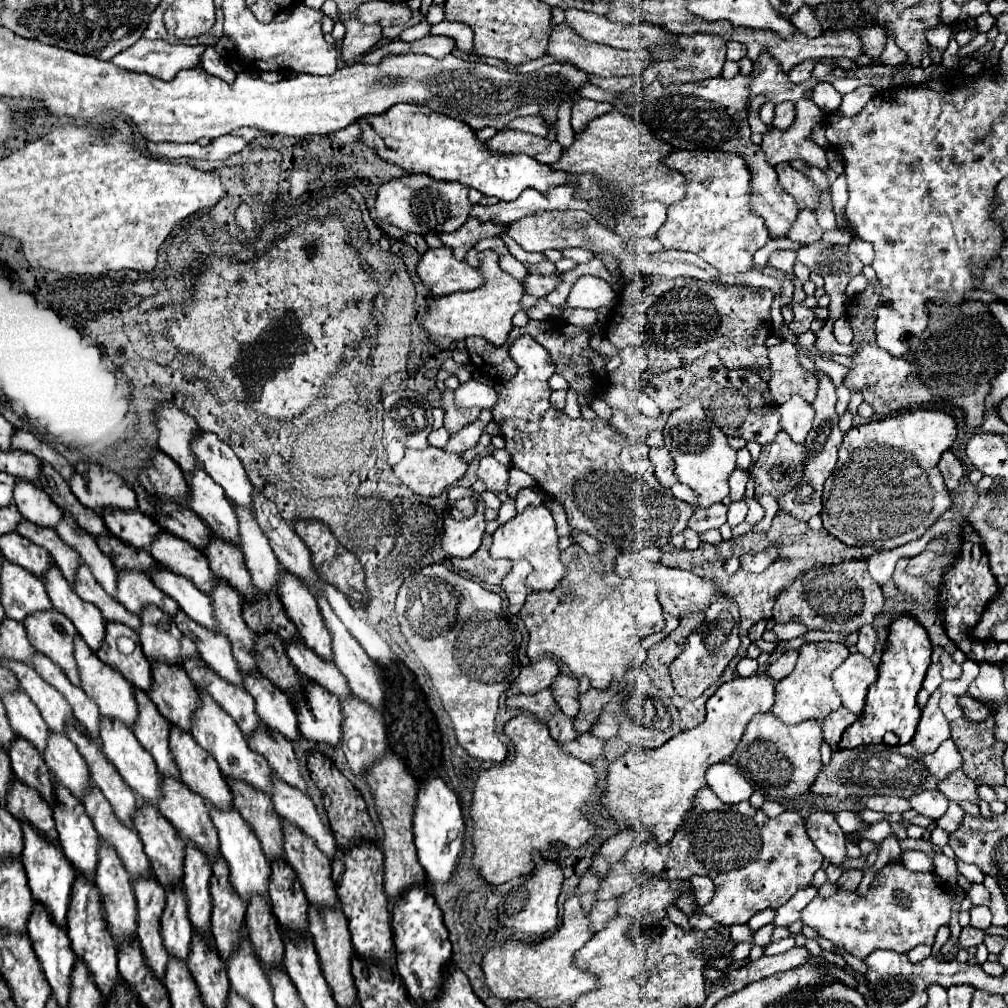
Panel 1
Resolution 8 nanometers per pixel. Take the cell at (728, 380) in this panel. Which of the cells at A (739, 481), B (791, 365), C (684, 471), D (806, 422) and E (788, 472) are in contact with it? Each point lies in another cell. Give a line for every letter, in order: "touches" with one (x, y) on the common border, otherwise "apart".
A: apart
B: touches (770, 394)
C: touches (708, 417)
D: touches (778, 417)
E: touches (772, 440)

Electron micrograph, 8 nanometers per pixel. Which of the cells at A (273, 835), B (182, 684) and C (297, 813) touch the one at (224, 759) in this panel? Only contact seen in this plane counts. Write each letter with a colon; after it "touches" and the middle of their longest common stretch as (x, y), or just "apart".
A: touches (251, 786)
B: touches (197, 711)
C: touches (273, 786)

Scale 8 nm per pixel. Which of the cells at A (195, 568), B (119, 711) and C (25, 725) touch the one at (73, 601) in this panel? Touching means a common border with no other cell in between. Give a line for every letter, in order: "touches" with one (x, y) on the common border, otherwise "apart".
A: apart
B: touches (86, 644)
C: apart

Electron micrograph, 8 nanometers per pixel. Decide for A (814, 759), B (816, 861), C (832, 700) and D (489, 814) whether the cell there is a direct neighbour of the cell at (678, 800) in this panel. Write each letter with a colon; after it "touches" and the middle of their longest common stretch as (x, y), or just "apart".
A: touches (744, 732)
B: touches (694, 809)
C: touches (775, 695)
D: touches (606, 787)

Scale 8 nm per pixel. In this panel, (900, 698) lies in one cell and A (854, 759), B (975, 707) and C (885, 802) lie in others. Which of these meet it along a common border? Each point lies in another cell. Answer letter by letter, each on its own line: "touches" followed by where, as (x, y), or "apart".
A: touches (859, 747)
B: apart
C: apart

